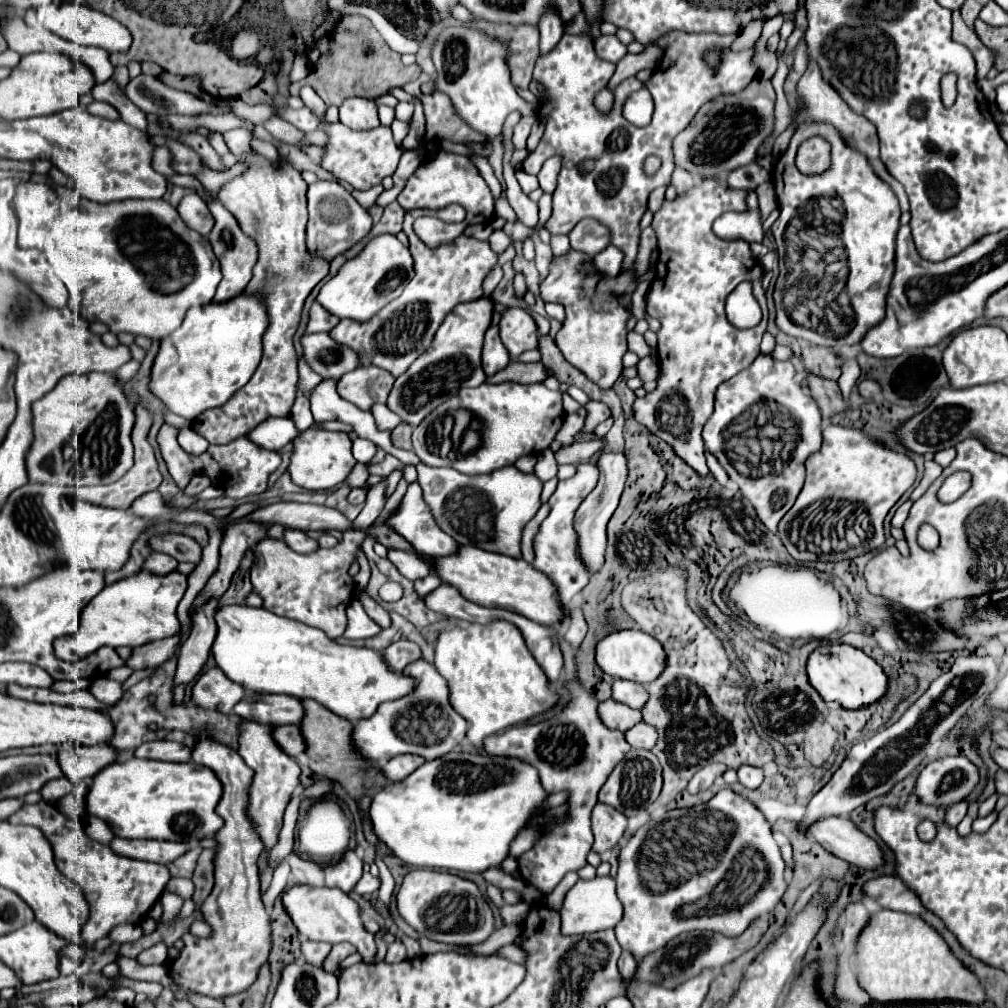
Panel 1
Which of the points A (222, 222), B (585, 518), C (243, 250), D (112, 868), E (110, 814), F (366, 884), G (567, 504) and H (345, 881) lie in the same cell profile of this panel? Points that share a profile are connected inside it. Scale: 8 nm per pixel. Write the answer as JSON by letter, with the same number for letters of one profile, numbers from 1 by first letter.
{"A":1,"B":2,"C":1,"D":3,"E":4,"F":5,"G":6,"H":7}

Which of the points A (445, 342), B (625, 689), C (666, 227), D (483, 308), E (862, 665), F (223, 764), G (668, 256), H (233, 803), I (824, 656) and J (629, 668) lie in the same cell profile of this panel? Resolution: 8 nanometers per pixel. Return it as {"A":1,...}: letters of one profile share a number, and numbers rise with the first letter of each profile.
{"A":1,"B":2,"C":3,"D":1,"E":4,"F":5,"G":3,"H":5,"I":4,"J":6}

